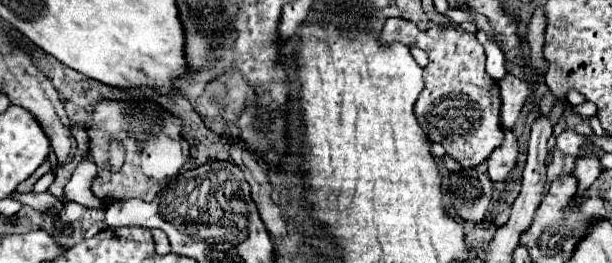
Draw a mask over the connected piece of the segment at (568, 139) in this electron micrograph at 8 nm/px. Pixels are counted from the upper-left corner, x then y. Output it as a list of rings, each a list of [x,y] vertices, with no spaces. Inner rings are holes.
[[[567,129],[567,131],[563,131],[559,137],[557,137],[557,143],[555,143],[555,149],[559,149],[561,153],[565,153],[565,155],[579,155],[579,151],[581,151],[581,147],[583,147],[583,141],[585,141],[585,137],[583,135],[577,135],[575,131],[571,131],[571,129]]]

